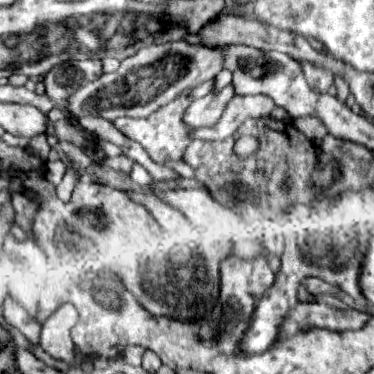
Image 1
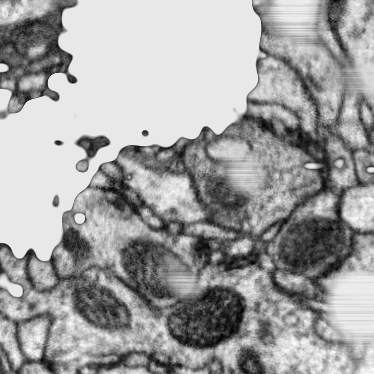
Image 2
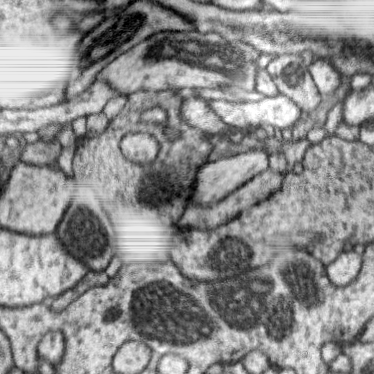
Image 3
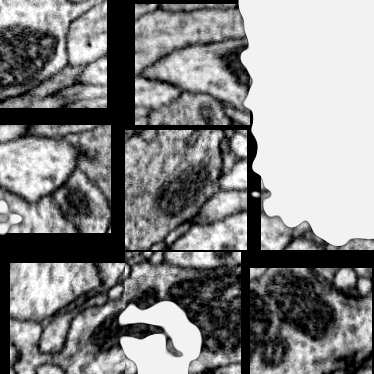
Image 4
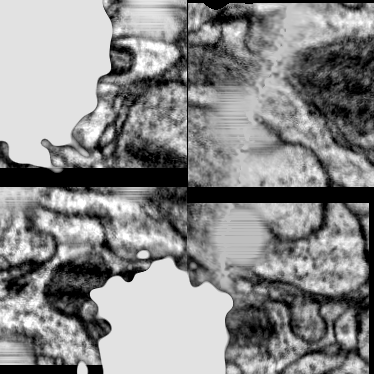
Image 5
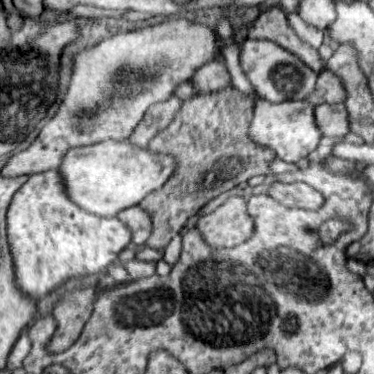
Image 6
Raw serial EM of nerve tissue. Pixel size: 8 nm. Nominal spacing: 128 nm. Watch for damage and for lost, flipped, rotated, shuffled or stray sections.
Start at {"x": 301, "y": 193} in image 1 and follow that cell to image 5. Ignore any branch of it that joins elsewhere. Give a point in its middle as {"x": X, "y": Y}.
{"x": 177, "y": 140}

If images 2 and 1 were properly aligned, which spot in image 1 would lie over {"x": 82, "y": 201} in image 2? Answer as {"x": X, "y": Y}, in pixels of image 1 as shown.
{"x": 70, "y": 191}

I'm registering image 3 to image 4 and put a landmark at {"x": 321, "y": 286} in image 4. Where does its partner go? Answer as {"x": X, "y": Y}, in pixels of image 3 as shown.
{"x": 323, "y": 264}

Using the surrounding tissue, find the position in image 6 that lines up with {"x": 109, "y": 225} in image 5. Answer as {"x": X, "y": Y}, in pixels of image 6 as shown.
{"x": 256, "y": 218}

